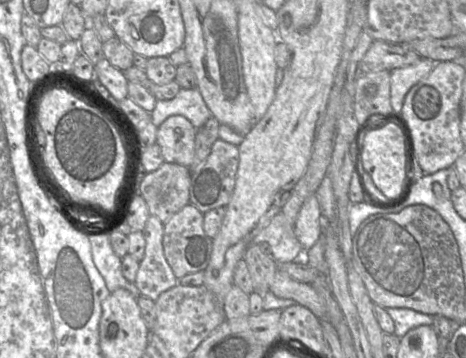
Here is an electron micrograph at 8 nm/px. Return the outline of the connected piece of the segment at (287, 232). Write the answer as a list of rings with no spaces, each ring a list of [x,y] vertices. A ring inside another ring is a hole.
[[[281,211],[252,240],[252,244],[261,242],[269,243],[272,257],[278,264],[293,262],[306,251],[294,235],[294,226]]]

